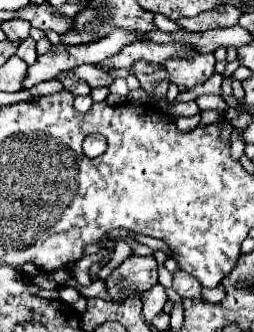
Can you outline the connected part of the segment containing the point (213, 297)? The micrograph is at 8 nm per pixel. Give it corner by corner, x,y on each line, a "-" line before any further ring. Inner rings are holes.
218,285
214,289
206,287
202,288
203,298
210,303
219,303
225,298
225,291
221,285

